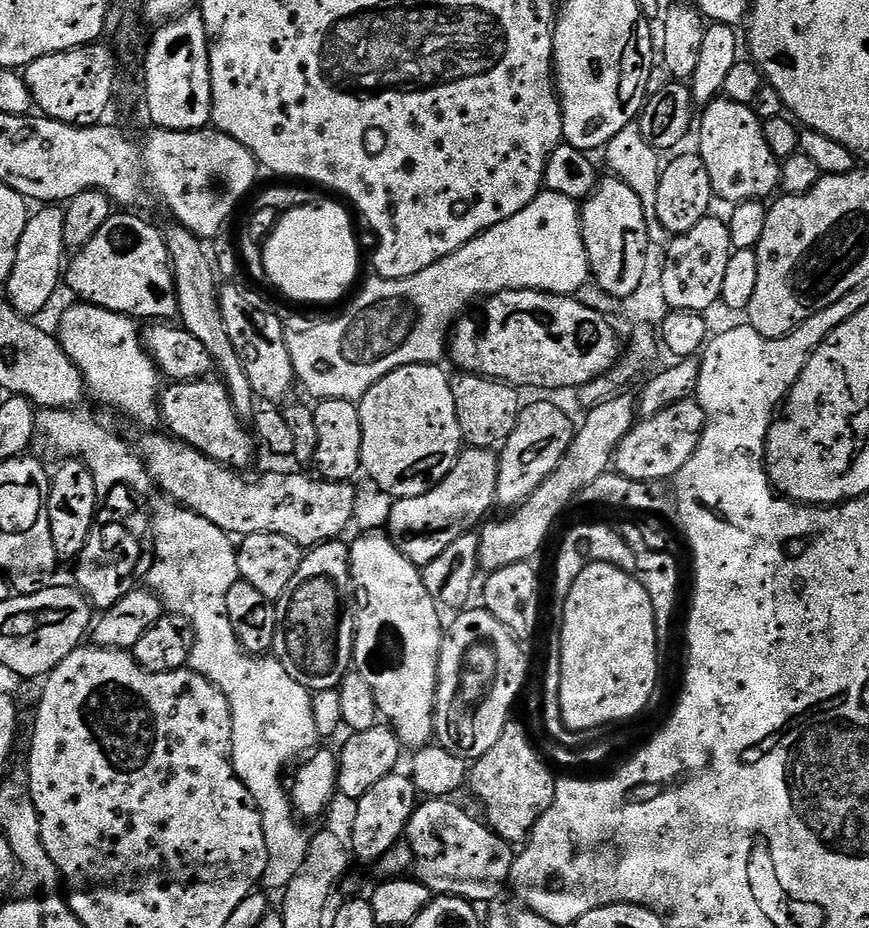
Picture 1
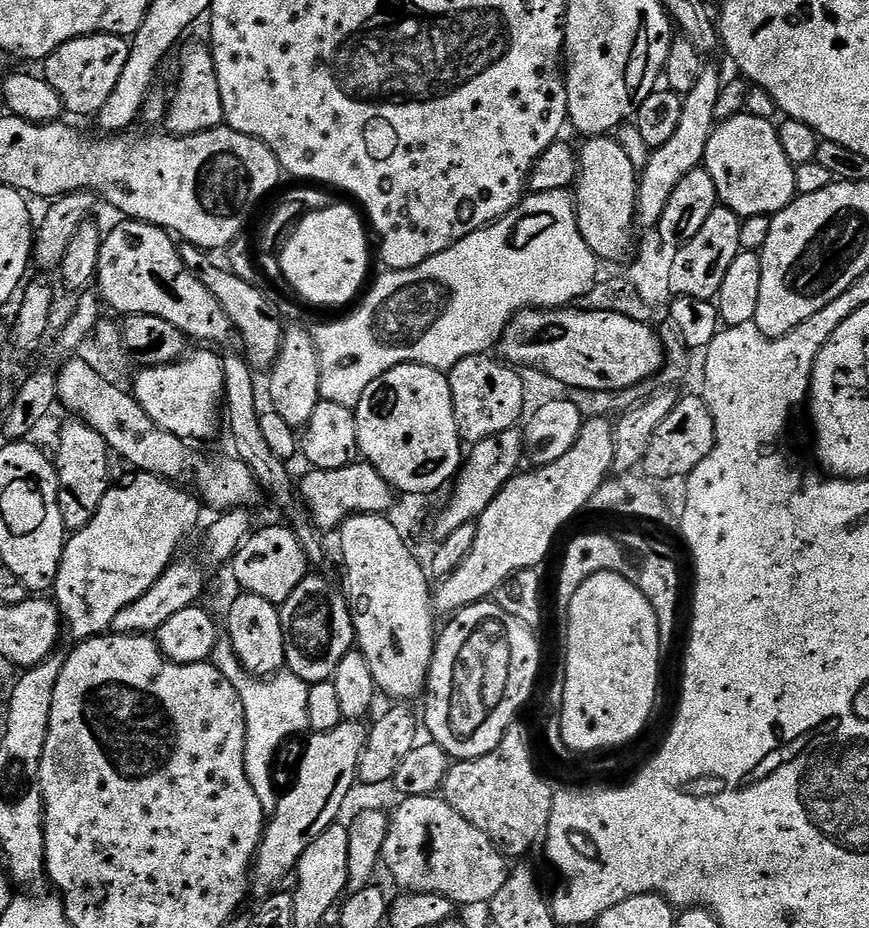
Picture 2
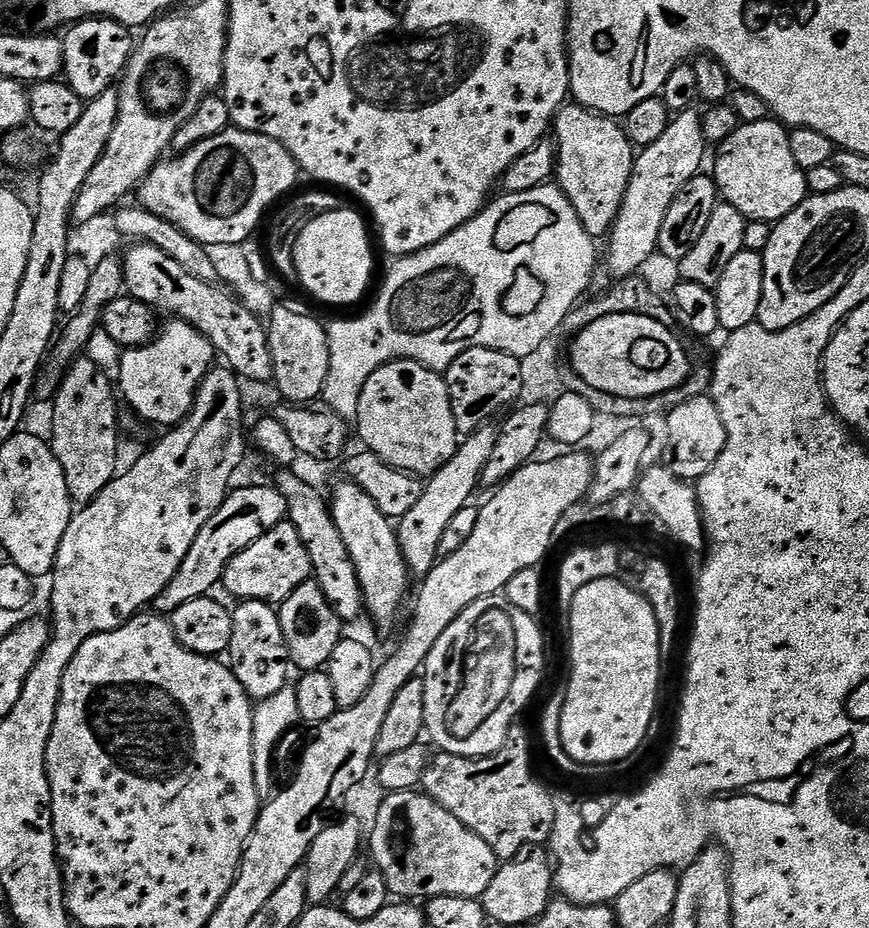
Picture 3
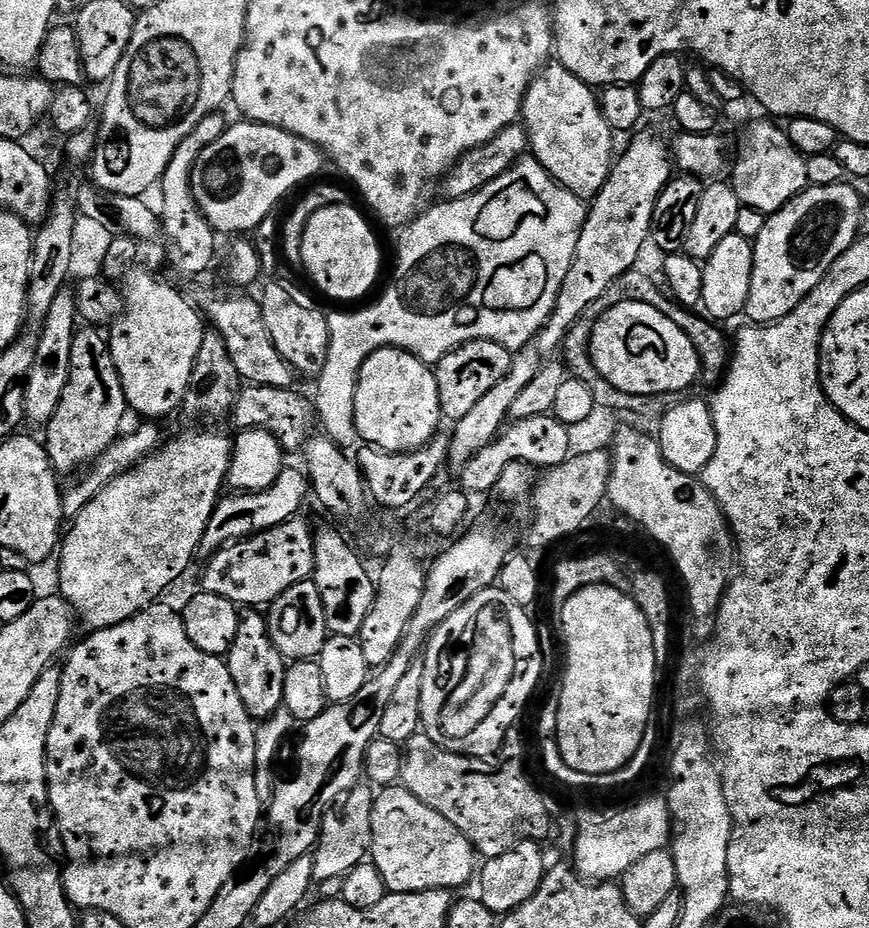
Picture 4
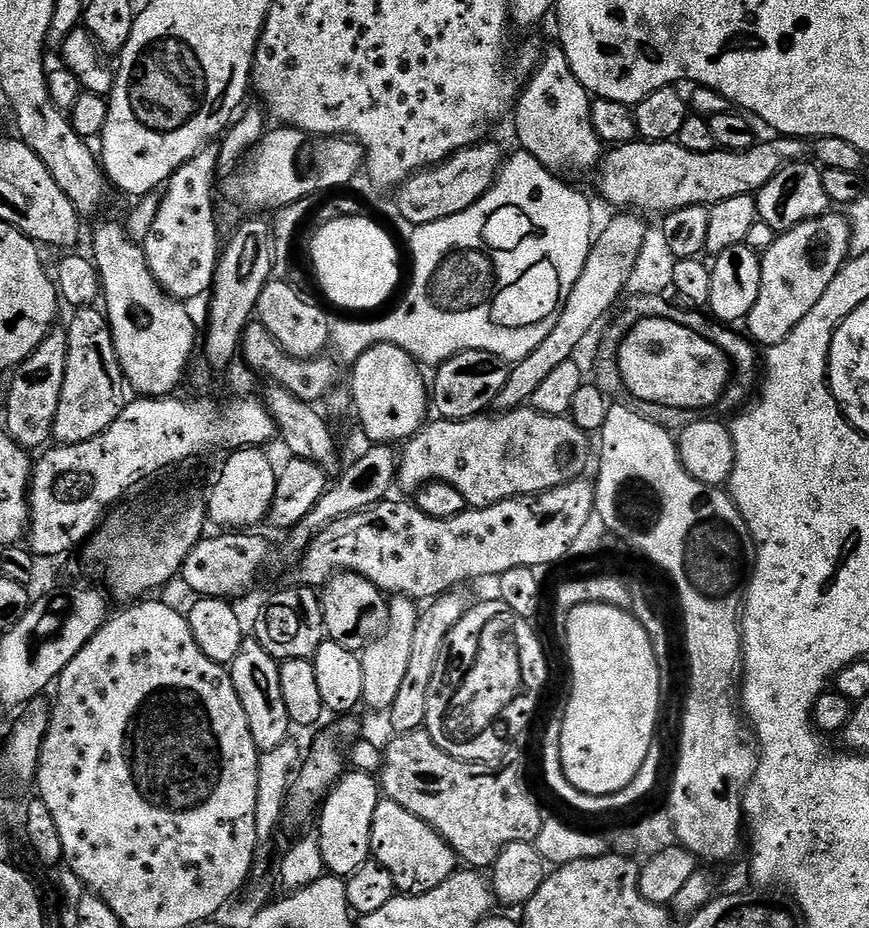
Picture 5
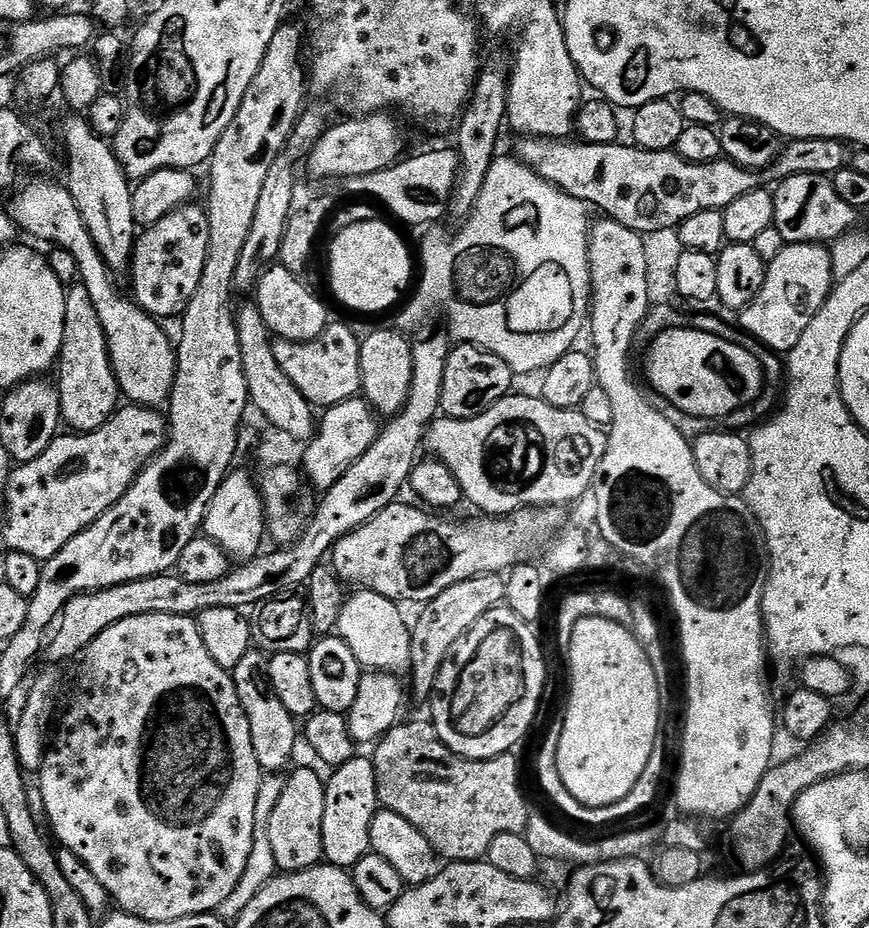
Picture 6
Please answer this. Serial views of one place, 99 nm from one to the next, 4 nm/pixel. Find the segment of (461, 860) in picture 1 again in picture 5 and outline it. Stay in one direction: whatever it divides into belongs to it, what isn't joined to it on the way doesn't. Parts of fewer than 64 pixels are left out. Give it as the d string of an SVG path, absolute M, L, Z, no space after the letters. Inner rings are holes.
M387 798L381 799L378 810L374 810L371 859L390 870L397 893L410 896L442 886L446 878L458 871L458 857L453 848L422 818L410 814L410 810L402 810L398 802Z

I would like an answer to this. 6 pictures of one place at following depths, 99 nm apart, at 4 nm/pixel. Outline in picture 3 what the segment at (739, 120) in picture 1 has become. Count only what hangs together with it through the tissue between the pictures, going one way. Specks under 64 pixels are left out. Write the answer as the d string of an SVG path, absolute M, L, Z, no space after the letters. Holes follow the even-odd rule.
M775 118L741 124L716 149L714 179L723 203L734 206L749 221L781 220L808 199L808 178L794 162L789 129Z

